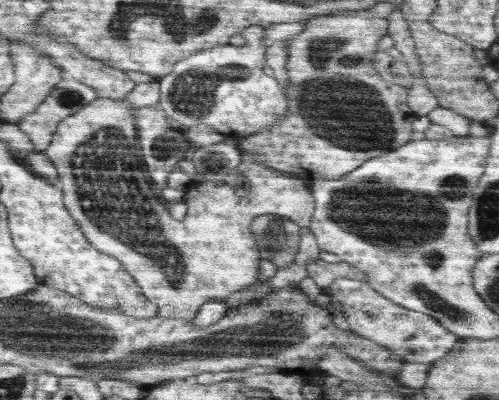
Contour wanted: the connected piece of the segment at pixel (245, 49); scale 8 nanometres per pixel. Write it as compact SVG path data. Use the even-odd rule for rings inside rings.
M253 26L242 31L246 43L243 46L221 45L204 51L193 53L189 58L176 62L173 70L158 80L160 86L160 101L158 106L166 117L177 124L179 128L191 126L207 126L215 132L223 134L225 138L239 139L241 136L255 134L263 128L279 124L287 112L287 99L281 89L273 86L271 74L266 69L265 50L267 43L263 43L265 31L261 26Z

